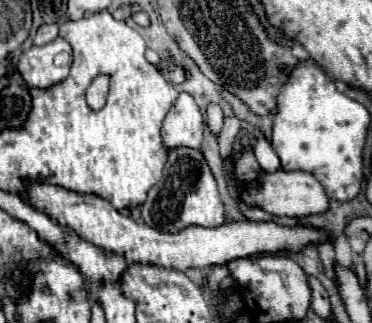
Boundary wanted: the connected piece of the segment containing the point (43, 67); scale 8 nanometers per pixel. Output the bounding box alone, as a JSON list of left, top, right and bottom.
[16,37,72,89]

